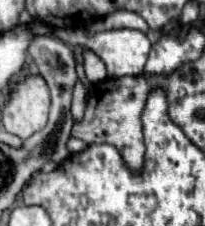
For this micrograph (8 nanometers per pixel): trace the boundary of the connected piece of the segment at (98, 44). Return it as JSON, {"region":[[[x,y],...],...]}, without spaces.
{"region":[[[55,28],[54,36],[72,46],[83,45],[89,47],[95,55],[101,57],[101,61],[107,67],[109,77],[123,77],[123,75],[141,75],[147,55],[149,55],[149,39],[145,33],[135,31],[135,29],[113,29],[113,31],[103,31],[95,33],[92,37],[87,37],[82,29],[79,28]]]}

